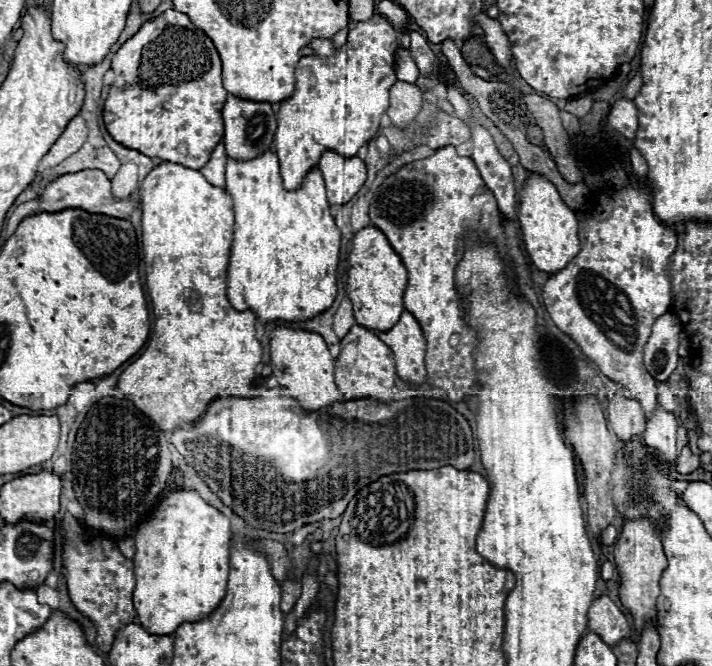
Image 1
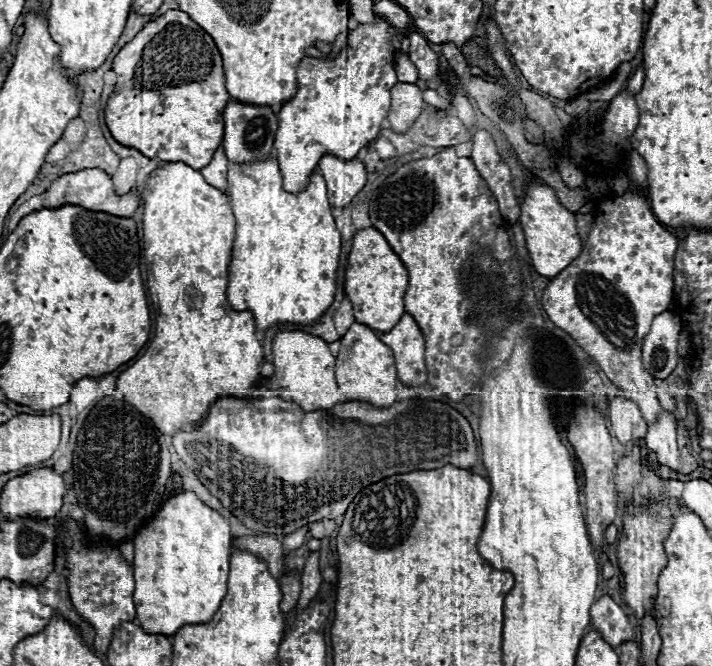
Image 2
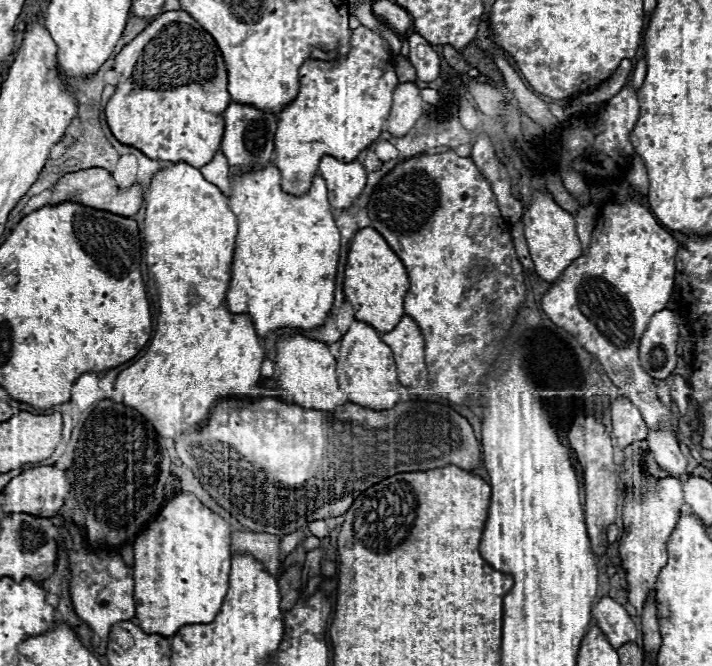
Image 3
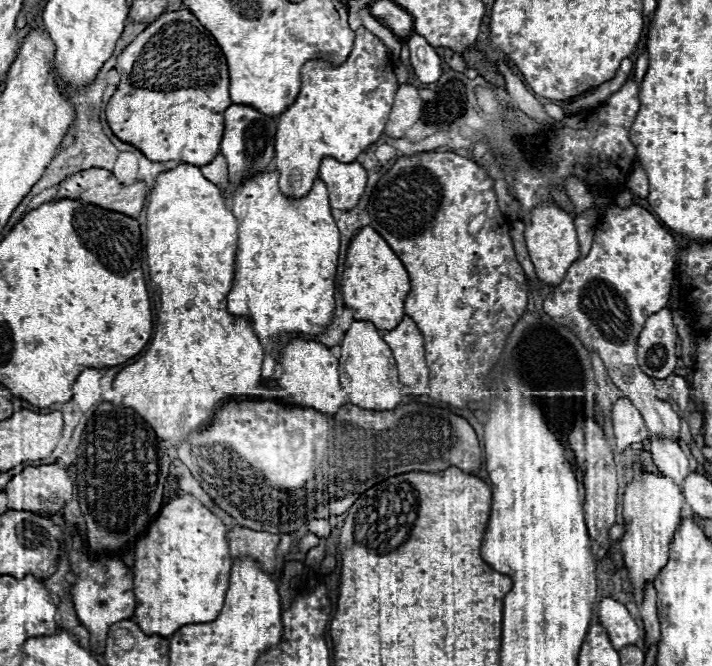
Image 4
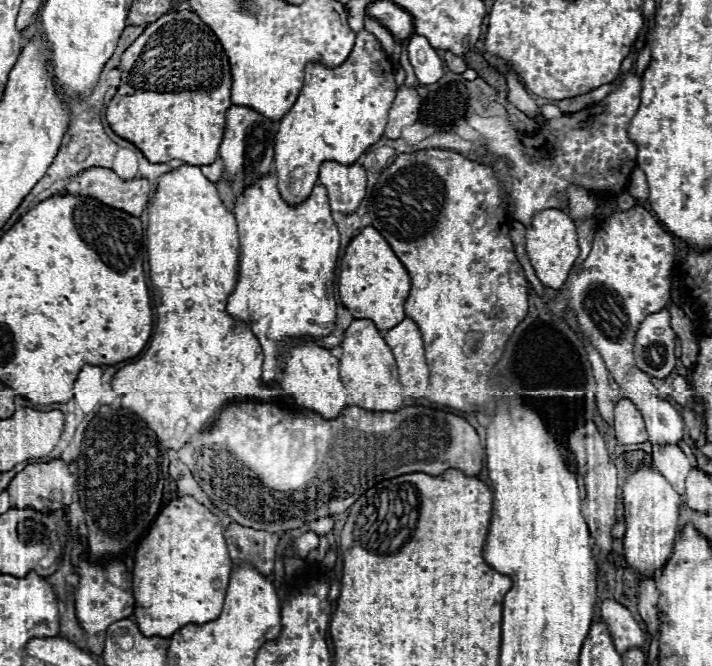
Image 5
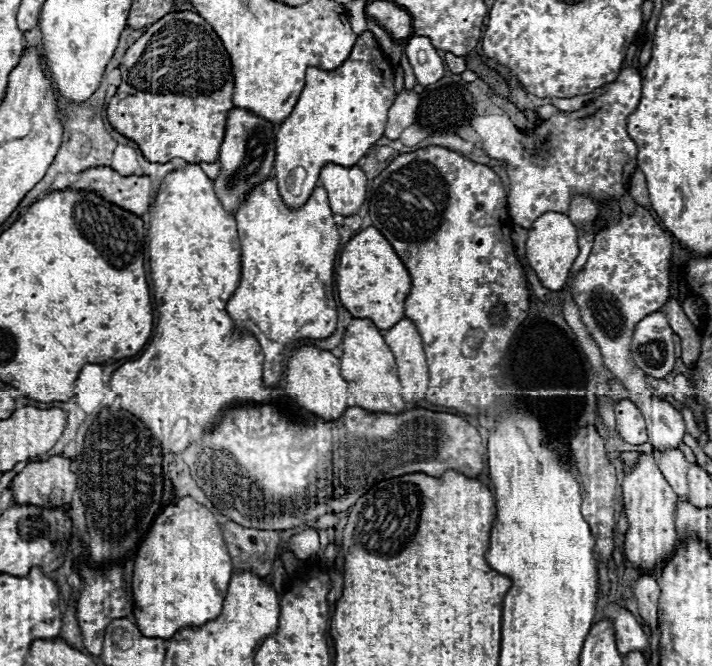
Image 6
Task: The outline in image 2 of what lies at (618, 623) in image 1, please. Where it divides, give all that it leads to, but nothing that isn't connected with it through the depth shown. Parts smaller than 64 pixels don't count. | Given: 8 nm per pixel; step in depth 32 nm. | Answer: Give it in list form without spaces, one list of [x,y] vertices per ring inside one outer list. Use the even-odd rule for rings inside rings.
[[[602,596],[592,604],[592,608],[590,608],[590,626],[596,632],[600,632],[600,636],[610,646],[618,646],[622,642],[634,640],[634,636],[636,636],[634,626],[630,624],[628,616],[624,614],[624,610],[610,596]]]

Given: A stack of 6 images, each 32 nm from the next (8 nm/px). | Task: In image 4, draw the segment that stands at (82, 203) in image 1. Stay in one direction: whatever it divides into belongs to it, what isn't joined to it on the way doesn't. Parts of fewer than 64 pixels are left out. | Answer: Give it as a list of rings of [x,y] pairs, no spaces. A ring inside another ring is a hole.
[[[88,168],[76,174],[66,176],[60,186],[58,186],[58,194],[54,196],[54,200],[64,200],[64,198],[72,198],[72,200],[80,200],[84,204],[92,204],[92,206],[100,206],[112,212],[122,212],[126,216],[138,216],[142,206],[144,206],[144,198],[146,198],[148,186],[144,182],[134,182],[130,186],[122,186],[118,184],[118,180],[114,178],[114,174],[110,170],[104,168]]]

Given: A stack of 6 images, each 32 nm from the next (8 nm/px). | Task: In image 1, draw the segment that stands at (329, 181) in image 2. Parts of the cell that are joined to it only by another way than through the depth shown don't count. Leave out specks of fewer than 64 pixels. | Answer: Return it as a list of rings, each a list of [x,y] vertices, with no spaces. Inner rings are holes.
[[[326,150],[318,162],[318,168],[326,180],[330,204],[346,204],[366,180],[366,164],[356,156],[344,158],[332,150]]]

